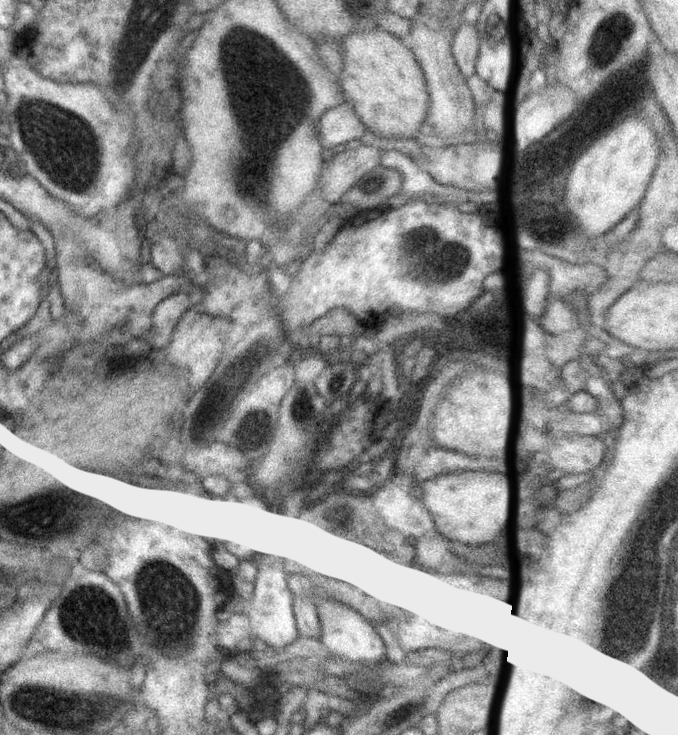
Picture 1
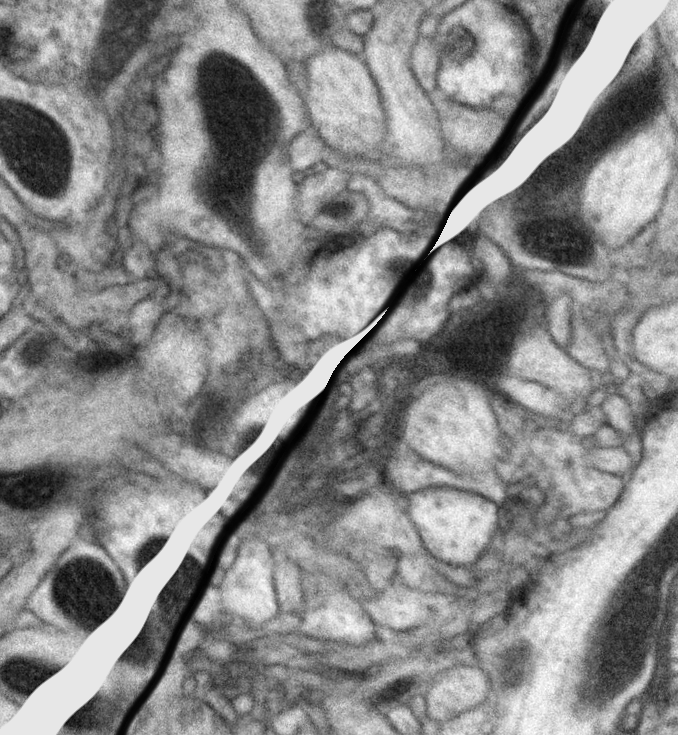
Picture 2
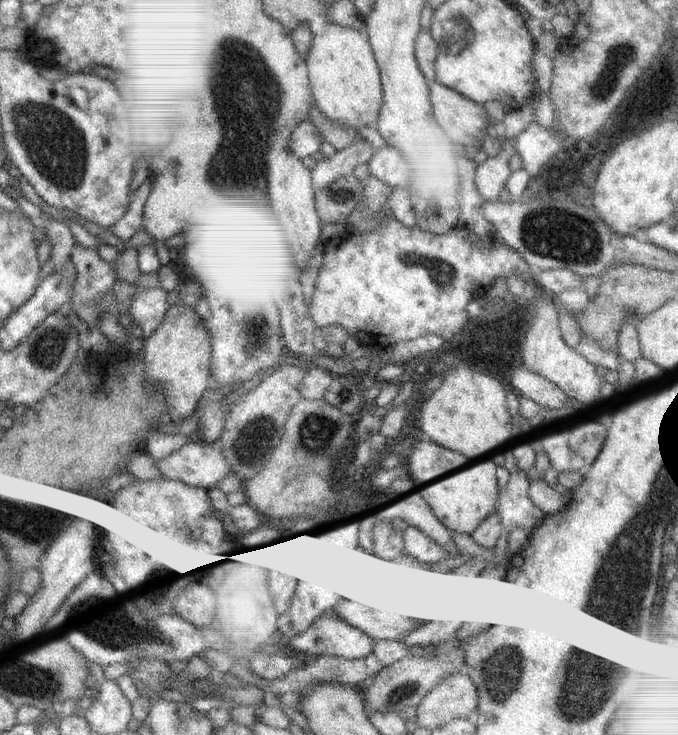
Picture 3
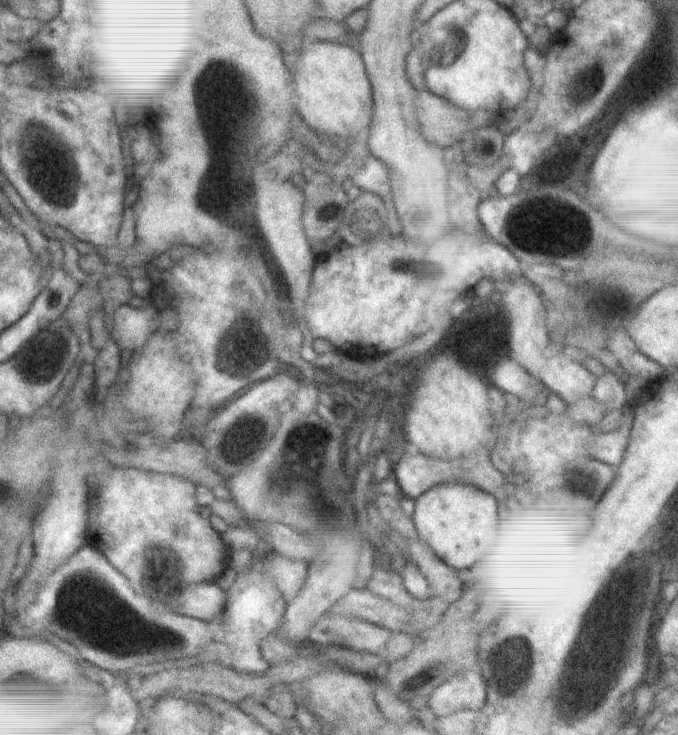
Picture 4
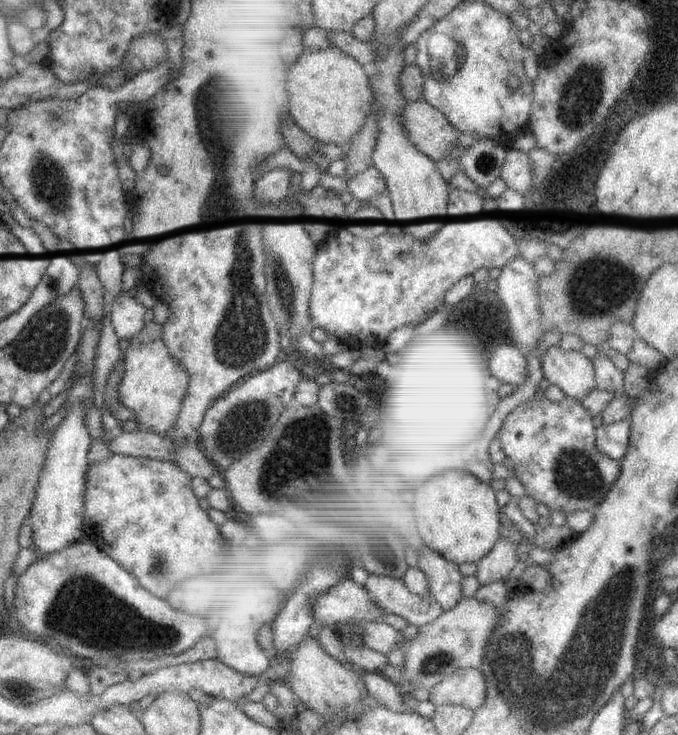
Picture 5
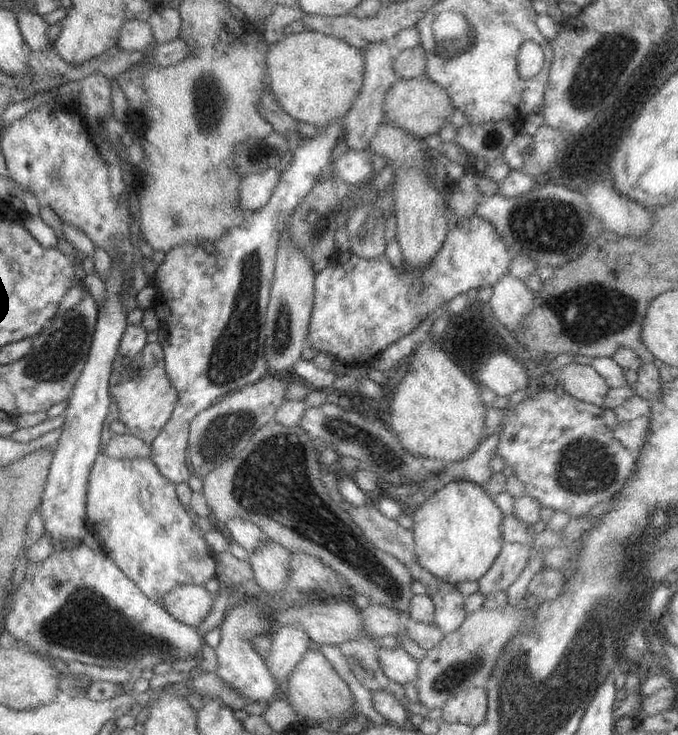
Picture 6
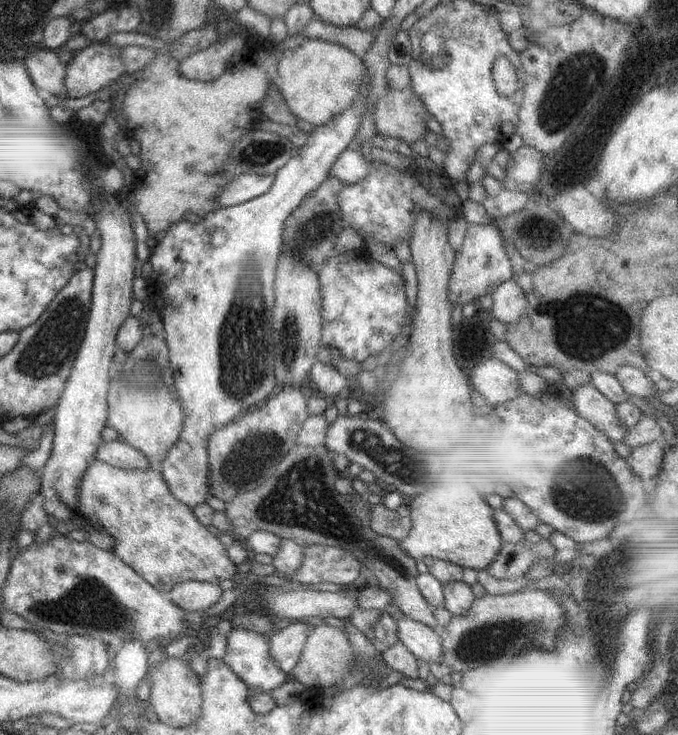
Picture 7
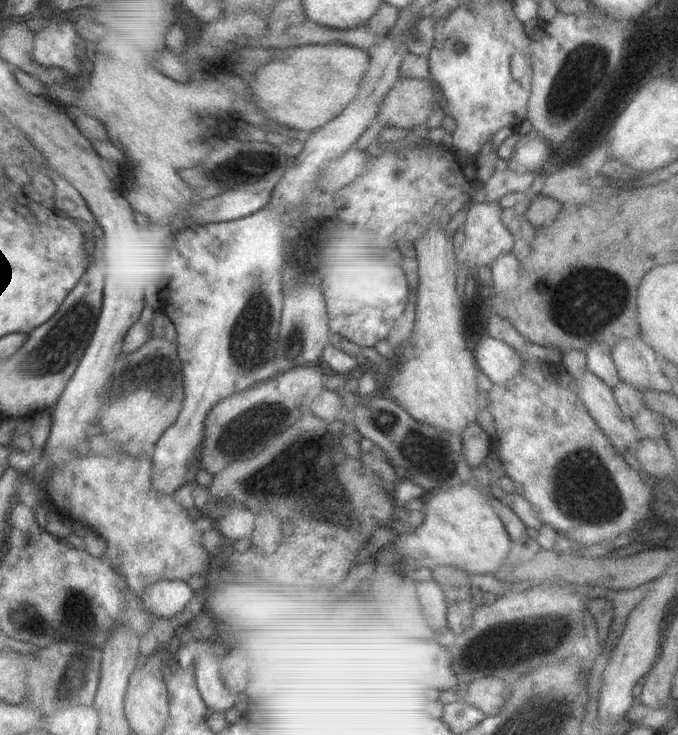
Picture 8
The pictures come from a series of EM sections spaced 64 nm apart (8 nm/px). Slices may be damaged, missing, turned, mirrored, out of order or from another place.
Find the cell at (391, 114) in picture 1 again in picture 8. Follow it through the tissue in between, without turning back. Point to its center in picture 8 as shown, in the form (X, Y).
(307, 87)

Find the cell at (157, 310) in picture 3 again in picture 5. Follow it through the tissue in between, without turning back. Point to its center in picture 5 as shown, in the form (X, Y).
(127, 318)

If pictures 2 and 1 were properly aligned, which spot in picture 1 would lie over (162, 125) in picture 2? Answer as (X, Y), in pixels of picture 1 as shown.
(185, 109)

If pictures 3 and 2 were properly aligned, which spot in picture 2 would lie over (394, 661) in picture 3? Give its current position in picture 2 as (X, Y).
(401, 651)

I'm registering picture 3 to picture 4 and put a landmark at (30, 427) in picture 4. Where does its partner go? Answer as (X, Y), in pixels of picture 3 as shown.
(37, 424)

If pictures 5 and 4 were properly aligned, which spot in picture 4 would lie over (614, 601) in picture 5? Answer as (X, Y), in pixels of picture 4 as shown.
(614, 606)

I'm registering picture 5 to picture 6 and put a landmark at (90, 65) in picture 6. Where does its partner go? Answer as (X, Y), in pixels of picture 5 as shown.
(88, 80)

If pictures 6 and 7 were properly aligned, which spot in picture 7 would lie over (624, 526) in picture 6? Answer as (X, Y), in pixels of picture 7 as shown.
(626, 553)

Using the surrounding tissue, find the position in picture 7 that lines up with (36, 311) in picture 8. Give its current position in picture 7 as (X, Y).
(24, 311)

